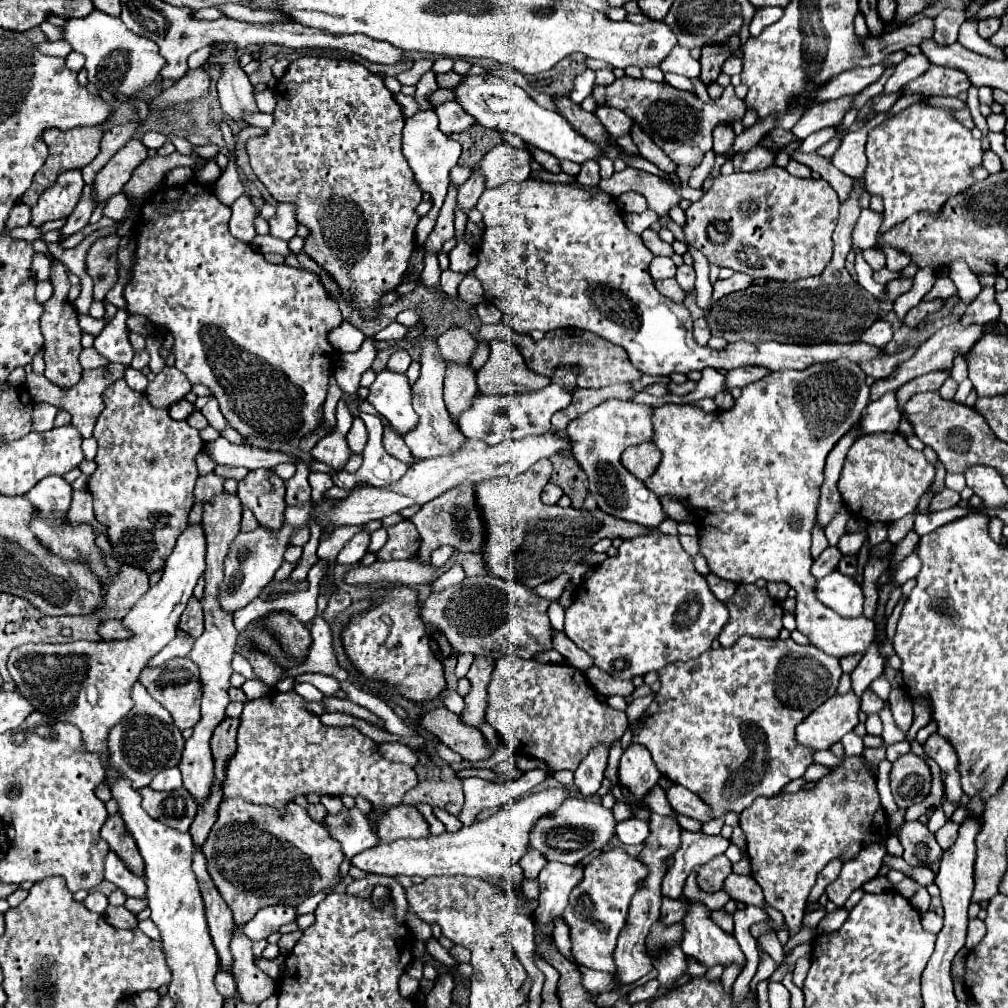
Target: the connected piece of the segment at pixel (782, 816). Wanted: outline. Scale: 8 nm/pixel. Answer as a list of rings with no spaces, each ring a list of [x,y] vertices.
[[[888,701],[879,716],[883,724],[881,734],[883,745],[879,745],[875,749],[865,749],[863,759],[847,757],[839,767],[833,767],[829,775],[825,775],[821,781],[817,781],[817,785],[811,791],[797,791],[793,795],[780,793],[771,798],[758,797],[749,809],[745,809],[745,813],[739,815],[739,819],[741,819],[739,825],[747,837],[747,855],[749,855],[749,863],[751,863],[751,877],[763,889],[765,901],[783,913],[791,935],[801,929],[801,919],[805,915],[803,909],[805,909],[809,891],[815,885],[817,873],[831,861],[831,857],[841,857],[841,861],[849,861],[865,845],[869,845],[873,841],[885,841],[889,835],[887,817],[879,803],[879,793],[875,787],[875,777],[867,769],[865,761],[869,761],[871,765],[879,765],[879,761],[885,759],[887,745],[903,741],[905,733],[897,727]]]

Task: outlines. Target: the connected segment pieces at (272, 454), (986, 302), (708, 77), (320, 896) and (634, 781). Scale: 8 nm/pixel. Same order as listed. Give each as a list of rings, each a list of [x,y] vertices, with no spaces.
[[[223,437],[207,443],[205,449],[217,461],[217,465],[233,465],[233,467],[247,467],[247,469],[259,469],[259,467],[271,469],[279,463],[295,463],[295,457],[289,453],[233,445]]]
[[[983,287],[979,297],[969,305],[967,313],[959,319],[961,325],[971,325],[971,323],[991,323],[997,319],[999,305],[993,301],[993,287]]]
[[[731,37],[729,43],[721,45],[721,47],[715,47],[715,45],[703,47],[703,53],[701,53],[701,59],[699,59],[699,63],[701,63],[699,79],[701,79],[701,83],[703,85],[713,83],[721,73],[723,61],[733,55],[731,51],[737,51],[737,49],[739,49],[739,37]]]
[[[328,887],[322,890],[321,892],[317,893],[316,895],[307,898],[303,903],[301,903],[301,905],[298,905],[296,907],[297,917],[306,913],[314,912],[318,904],[325,899],[327,894],[329,894],[332,891],[332,889],[333,887]]]
[[[631,743],[619,761],[619,785],[641,801],[657,785],[657,779],[659,773],[649,757],[649,751]]]

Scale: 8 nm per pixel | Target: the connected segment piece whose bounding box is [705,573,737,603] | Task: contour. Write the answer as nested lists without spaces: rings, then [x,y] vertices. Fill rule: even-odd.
[[[713,573],[706,575],[705,579],[709,585],[709,589],[713,591],[713,595],[715,595],[719,601],[725,603],[729,597],[733,597],[733,589],[737,587],[737,585],[733,585],[733,581],[725,581]]]

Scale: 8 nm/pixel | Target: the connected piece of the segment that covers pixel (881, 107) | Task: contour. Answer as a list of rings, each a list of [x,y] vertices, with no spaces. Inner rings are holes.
[[[897,91],[897,93],[881,93],[881,95],[877,95],[875,99],[873,99],[873,105],[871,105],[871,109],[875,111],[875,113],[885,113],[885,111],[889,111],[893,105],[895,105],[895,101],[901,97],[901,91]]]

